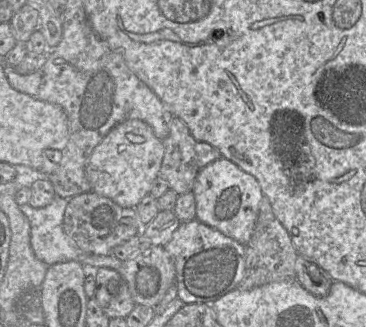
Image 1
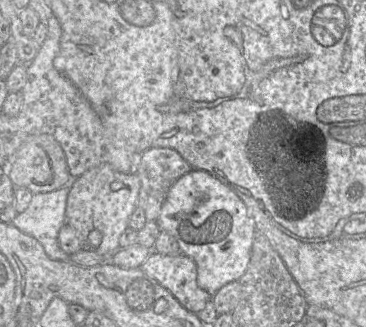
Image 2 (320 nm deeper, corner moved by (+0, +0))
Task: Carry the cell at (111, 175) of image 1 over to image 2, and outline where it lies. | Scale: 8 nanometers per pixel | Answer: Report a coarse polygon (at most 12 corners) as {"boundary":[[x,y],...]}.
{"boundary":[[110,165],[70,183],[66,223],[109,260],[137,207],[140,179]]}

